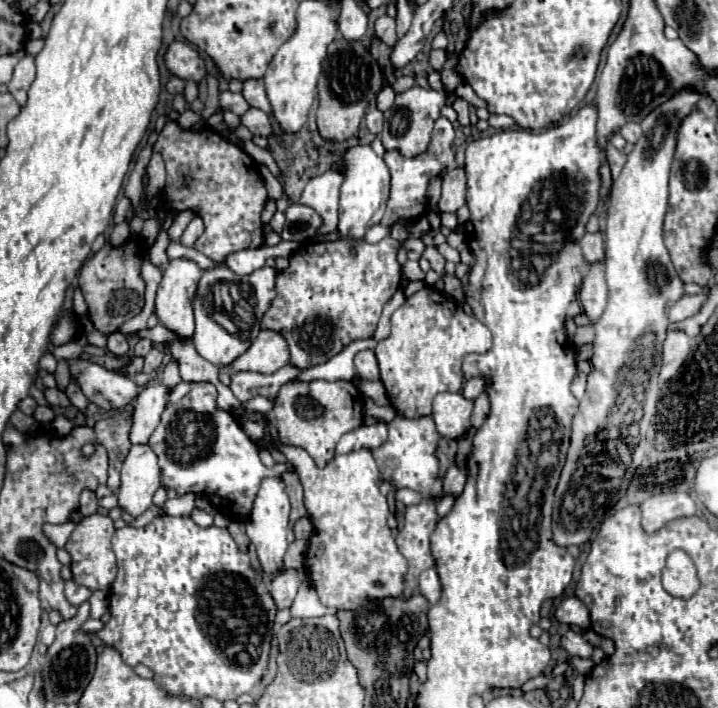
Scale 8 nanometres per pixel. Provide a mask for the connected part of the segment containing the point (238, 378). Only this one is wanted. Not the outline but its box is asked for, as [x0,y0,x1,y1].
[230,365,302,401]

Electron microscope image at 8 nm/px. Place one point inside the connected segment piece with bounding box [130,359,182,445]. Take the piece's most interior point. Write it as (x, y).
(148, 408)

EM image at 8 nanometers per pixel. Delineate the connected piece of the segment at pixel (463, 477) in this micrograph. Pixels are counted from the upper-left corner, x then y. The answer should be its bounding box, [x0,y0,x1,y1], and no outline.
[444,463,468,495]

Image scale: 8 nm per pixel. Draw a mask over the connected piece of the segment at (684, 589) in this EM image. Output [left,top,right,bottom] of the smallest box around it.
[662,551,700,597]

